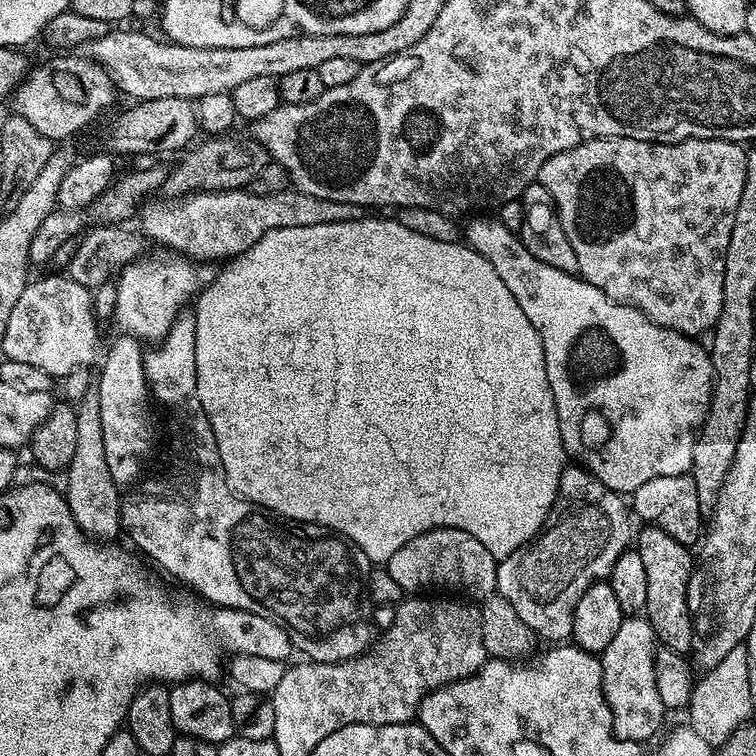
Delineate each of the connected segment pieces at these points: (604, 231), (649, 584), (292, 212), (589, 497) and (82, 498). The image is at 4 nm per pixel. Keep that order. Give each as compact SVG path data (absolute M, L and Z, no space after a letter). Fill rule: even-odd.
M609 136L602 140L584 140L570 150L562 150L542 166L538 183L550 194L552 204L556 207L562 230L578 254L578 275L588 284L598 286L611 300L630 304L644 312L663 328L682 332L685 336L699 337L716 327L716 319L722 310L722 270L726 266L726 246L730 246L730 230L734 226L734 210L742 199L742 185L746 182L746 151L734 140L683 140L677 144L655 144L638 138L618 138Z
M641 527L638 551L646 569L646 606L643 615L650 622L657 641L663 647L681 654L692 648L692 616L688 613L688 579L692 576L692 556L689 545L680 544L661 528Z
M247 190L194 192L179 198L149 199L138 212L138 228L149 241L157 240L165 249L189 256L194 261L224 262L242 255L270 230L282 230L286 226L326 226L330 222L362 220L365 215L365 209L357 204L330 202L299 190L261 196Z
M565 467L556 500L540 531L497 563L496 592L514 606L514 614L541 641L567 641L578 598L592 584L607 581L614 562L629 551L628 543L634 540L631 523L630 508L621 493L610 490L582 467Z
M99 433L92 434L92 436L80 435L78 443L74 446L74 458L70 458L66 469L67 476L68 509L81 532L96 542L111 541L119 532L121 535L122 492L110 474L110 466L106 466L106 450L102 447L102 436Z

